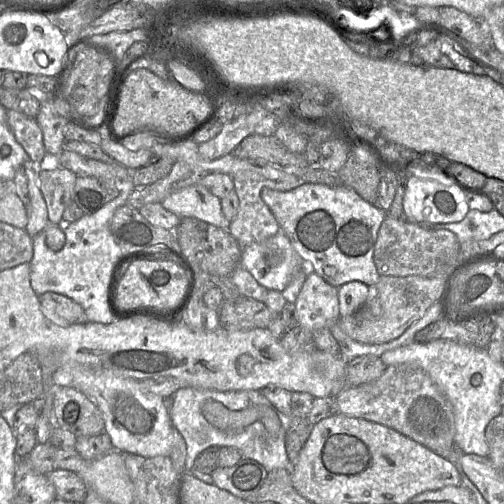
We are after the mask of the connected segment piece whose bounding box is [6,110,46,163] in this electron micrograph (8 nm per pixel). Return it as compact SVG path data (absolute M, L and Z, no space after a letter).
M15 110L6 111L8 125L17 142L23 147L32 162L41 162L46 150L42 130L36 118L31 118Z

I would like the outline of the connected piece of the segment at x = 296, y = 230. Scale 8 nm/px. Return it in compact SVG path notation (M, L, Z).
M304 183L286 192L263 188L260 196L300 258L309 262L314 272L328 284L339 288L349 282L359 281L370 287L380 280L381 276L374 264L373 256L378 232L386 212L379 207L368 203L353 189L343 184L328 186Z

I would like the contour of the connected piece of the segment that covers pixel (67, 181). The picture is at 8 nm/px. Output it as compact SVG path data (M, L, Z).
M61 166L39 173L39 189L46 204L49 223L60 223L64 208L71 200L76 177Z

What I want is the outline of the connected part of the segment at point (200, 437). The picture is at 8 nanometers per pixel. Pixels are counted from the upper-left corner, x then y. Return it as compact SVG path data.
M182 388L170 396L168 411L174 428L186 444L185 473L191 473L208 485L214 485L212 475L195 470L194 463L199 454L212 446L235 447L243 458L258 462L267 472L291 469L285 436L293 417L280 412L258 390L217 391Z

